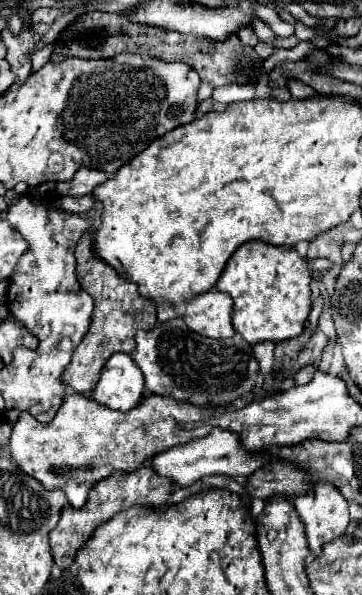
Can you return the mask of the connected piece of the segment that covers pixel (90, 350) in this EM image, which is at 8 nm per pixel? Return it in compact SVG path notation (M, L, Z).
M92 228L76 246L76 276L82 290L94 298L94 312L90 330L72 354L72 362L62 374L62 382L78 394L90 394L100 378L102 366L116 352L130 354L134 350L134 336L138 330L152 330L156 326L156 304L138 294L138 288L120 278L108 264L98 260L92 250Z

